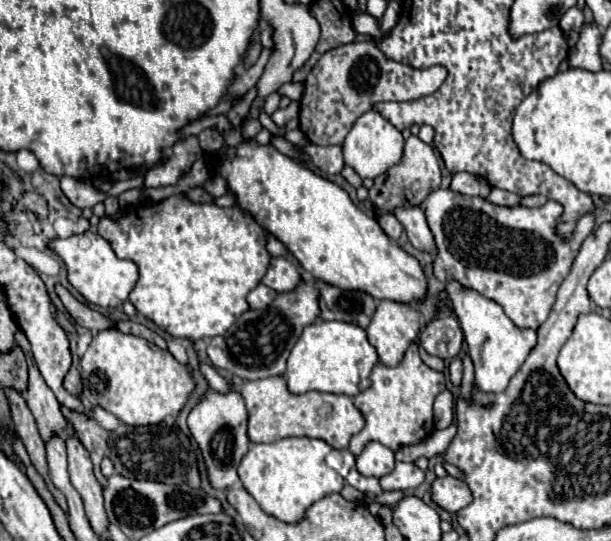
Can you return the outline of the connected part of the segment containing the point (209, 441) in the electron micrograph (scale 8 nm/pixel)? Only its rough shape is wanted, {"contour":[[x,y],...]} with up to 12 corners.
{"contour":[[234,387],[208,389],[188,415],[212,487],[238,481],[250,447]]}

